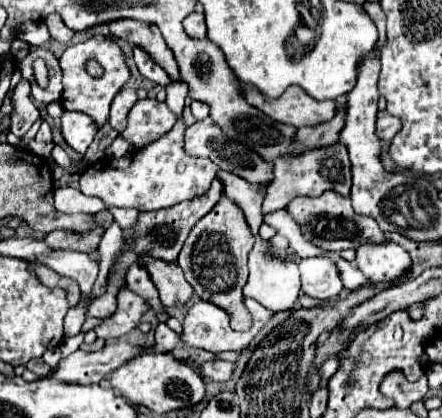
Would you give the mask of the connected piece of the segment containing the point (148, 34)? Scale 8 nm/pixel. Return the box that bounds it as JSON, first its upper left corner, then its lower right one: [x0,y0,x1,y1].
[108,20,182,82]

